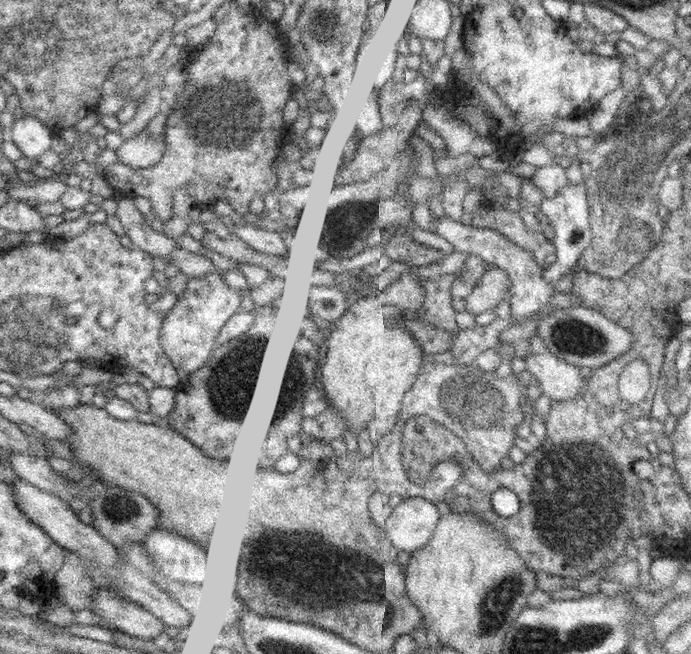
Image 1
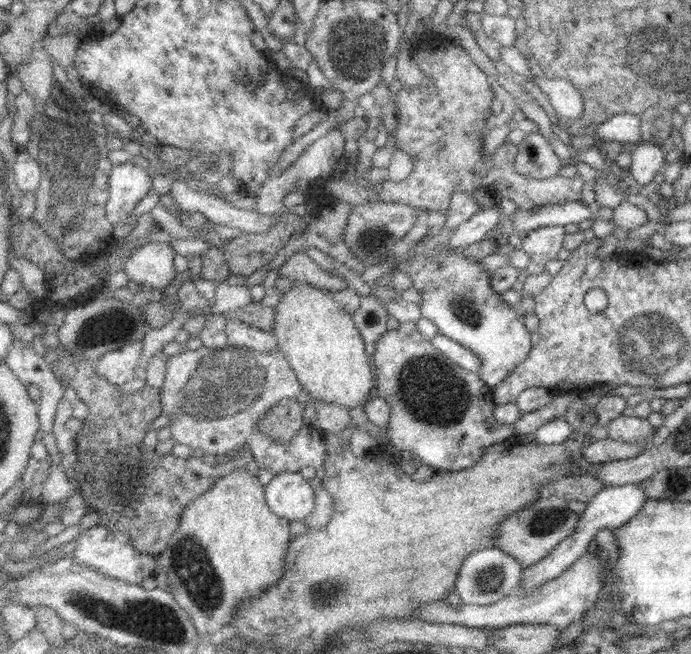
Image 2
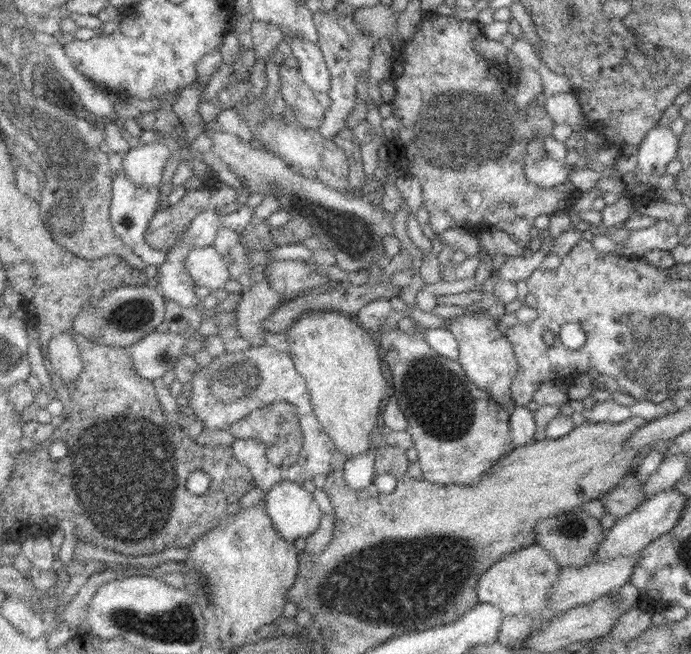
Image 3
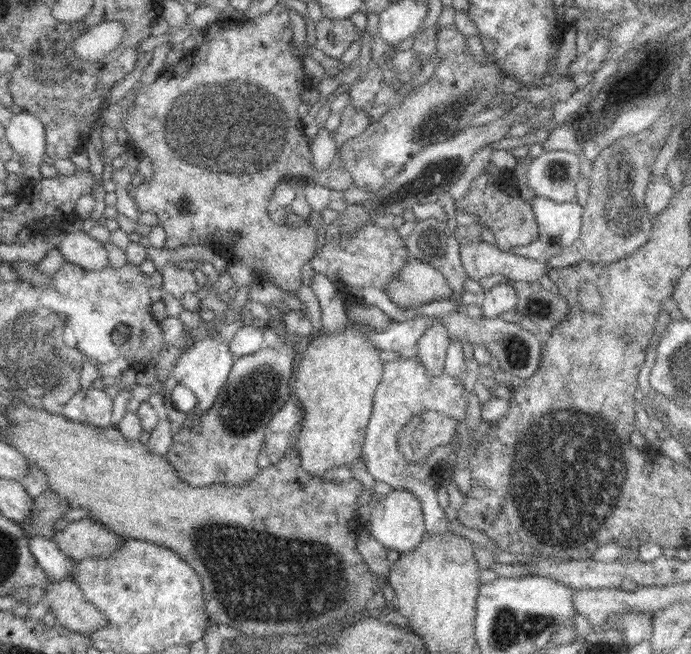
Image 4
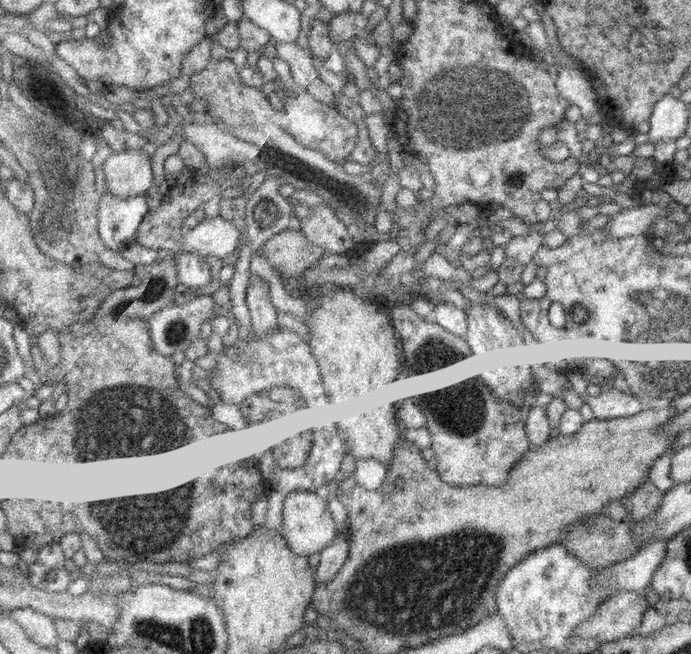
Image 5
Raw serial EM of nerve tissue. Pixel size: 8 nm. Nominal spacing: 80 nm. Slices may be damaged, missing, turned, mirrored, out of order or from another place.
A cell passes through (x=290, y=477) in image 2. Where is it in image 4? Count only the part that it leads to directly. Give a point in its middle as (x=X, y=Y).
(x=395, y=522)

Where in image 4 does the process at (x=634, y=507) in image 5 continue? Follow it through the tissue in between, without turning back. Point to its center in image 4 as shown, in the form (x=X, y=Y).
(x=49, y=508)

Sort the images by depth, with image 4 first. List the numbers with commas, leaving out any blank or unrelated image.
4, 5, 3, 1, 2

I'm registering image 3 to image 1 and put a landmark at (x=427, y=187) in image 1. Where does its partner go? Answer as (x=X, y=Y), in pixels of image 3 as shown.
(x=270, y=169)

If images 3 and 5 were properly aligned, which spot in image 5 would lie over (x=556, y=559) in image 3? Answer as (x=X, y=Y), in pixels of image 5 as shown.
(x=569, y=561)

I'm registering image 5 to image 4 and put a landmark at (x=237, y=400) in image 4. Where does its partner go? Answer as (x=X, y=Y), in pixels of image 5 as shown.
(x=465, y=396)

